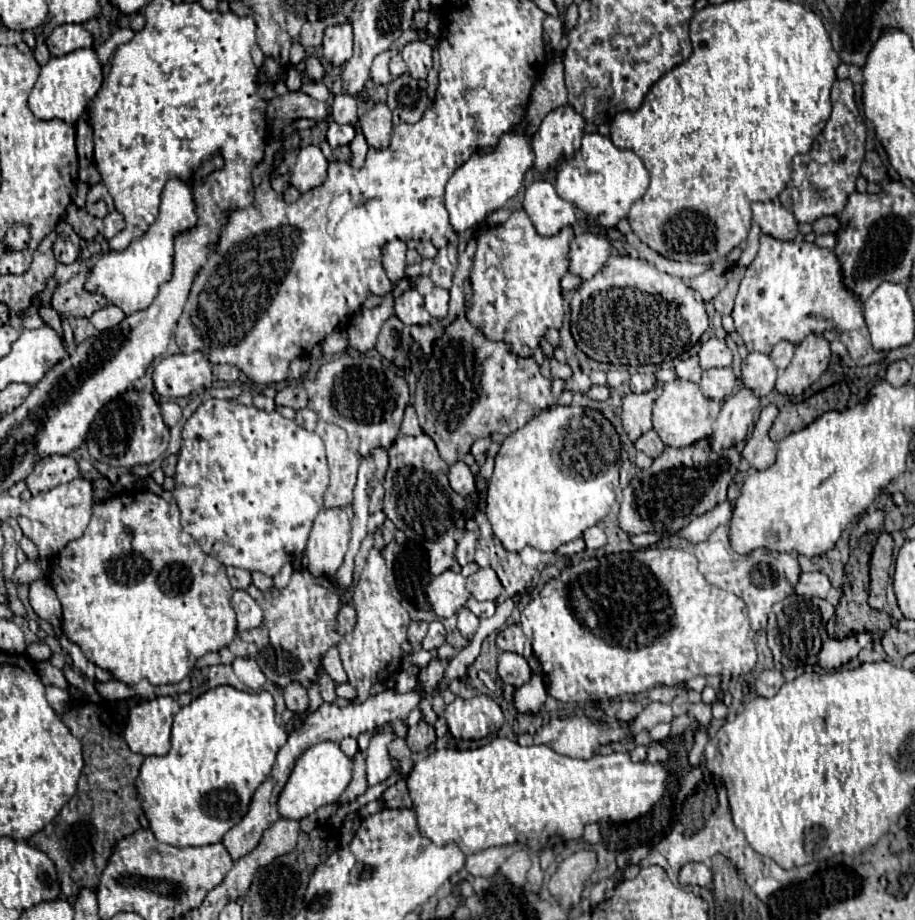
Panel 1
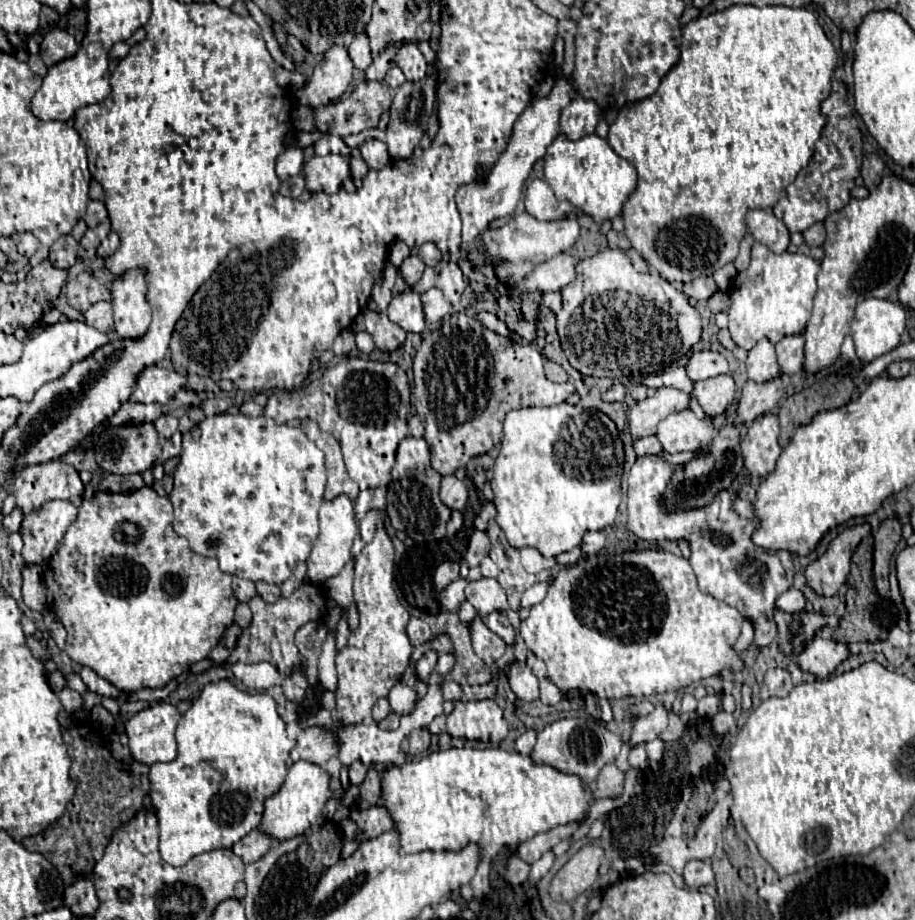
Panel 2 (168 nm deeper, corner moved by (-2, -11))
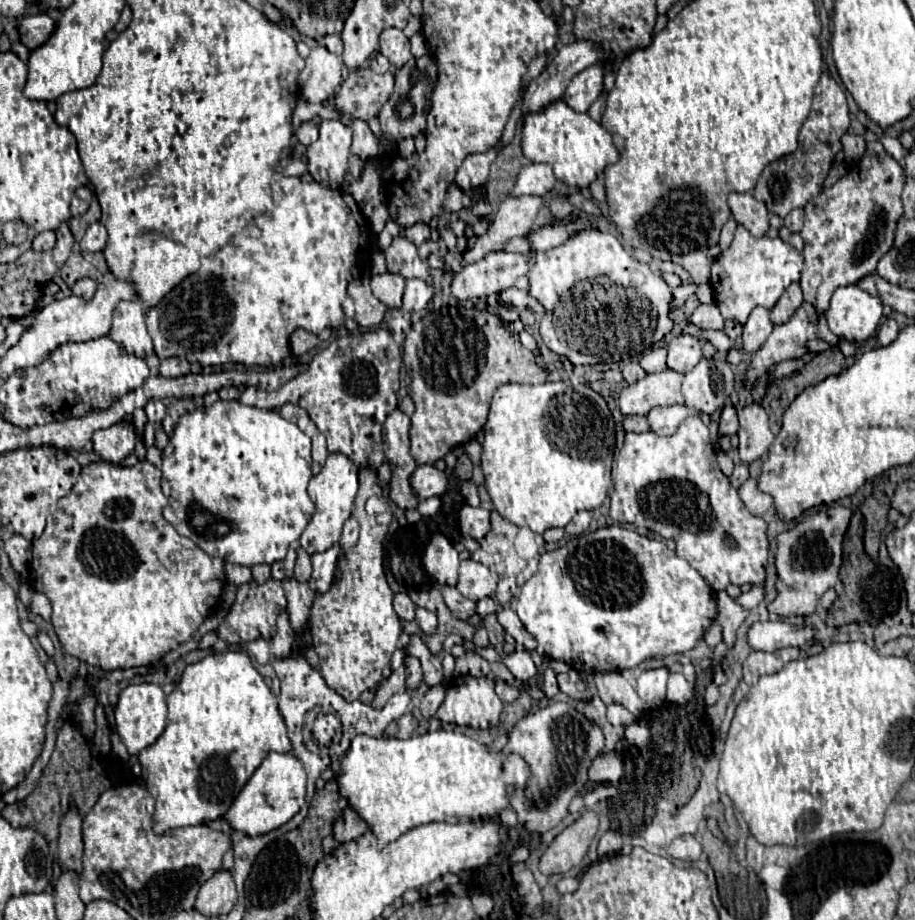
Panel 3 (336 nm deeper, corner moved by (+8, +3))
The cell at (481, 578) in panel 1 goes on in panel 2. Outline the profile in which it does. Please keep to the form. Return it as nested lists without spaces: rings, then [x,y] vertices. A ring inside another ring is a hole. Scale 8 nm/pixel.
[[[479,579],[469,581],[465,587],[467,601],[475,607],[477,615],[489,615],[493,611],[501,611],[503,605],[507,607],[507,597],[497,579]]]

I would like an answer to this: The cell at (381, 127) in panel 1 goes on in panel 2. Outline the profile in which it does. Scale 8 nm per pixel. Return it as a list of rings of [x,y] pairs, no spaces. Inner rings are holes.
[[[367,139],[367,141],[359,147],[359,151],[361,151],[361,157],[365,159],[365,163],[367,163],[371,169],[377,169],[377,171],[391,161],[391,157],[389,157],[389,153],[387,153],[387,145],[385,145],[383,141],[379,141],[379,139]]]

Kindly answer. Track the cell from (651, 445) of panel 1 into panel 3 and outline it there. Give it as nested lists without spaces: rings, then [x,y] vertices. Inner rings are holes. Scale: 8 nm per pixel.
[[[629,415],[629,417],[625,417],[623,427],[629,433],[645,433],[645,431],[649,431],[647,417],[643,417],[643,415]]]

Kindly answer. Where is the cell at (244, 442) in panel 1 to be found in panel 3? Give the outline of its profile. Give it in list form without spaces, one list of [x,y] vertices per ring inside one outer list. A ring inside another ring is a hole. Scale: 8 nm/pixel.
[[[217,401],[211,407],[185,413],[163,449],[161,471],[161,489],[169,499],[163,517],[179,535],[193,539],[211,557],[229,563],[253,567],[285,559],[289,547],[299,541],[315,513],[315,505],[307,495],[307,483],[313,477],[311,439],[277,411],[247,407],[239,401]]]

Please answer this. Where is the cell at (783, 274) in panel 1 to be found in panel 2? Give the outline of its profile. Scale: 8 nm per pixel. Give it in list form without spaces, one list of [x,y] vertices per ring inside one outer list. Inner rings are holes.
[[[755,243],[751,249],[749,267],[737,273],[737,277],[733,279],[735,291],[733,287],[729,291],[729,331],[733,341],[749,351],[761,337],[777,343],[785,335],[797,335],[801,329],[805,329],[817,291],[817,273],[819,263],[813,257],[787,251],[775,255],[765,245]]]

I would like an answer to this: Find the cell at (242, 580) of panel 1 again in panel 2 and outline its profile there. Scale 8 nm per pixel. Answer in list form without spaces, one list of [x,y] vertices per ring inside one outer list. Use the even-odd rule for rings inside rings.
[[[233,577],[233,591],[239,601],[249,601],[251,597],[257,595],[255,583],[249,579],[239,579],[239,577]]]

